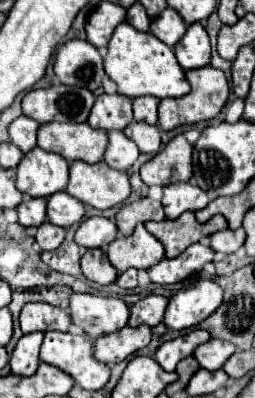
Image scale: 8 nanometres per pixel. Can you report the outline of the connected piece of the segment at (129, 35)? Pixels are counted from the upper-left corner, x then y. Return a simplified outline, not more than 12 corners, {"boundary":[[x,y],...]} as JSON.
{"boundary":[[121,23],[105,73],[117,93],[165,99],[189,93],[173,49]]}

